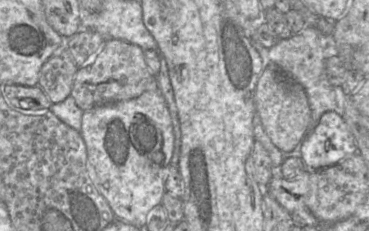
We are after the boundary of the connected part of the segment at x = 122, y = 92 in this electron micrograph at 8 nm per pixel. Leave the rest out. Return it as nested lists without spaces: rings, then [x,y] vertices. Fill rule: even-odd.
[[[105,39],[92,60],[78,67],[70,95],[80,109],[87,111],[97,106],[134,99],[145,91],[153,90],[159,90],[158,82],[156,76],[149,72],[143,49],[126,41]]]

